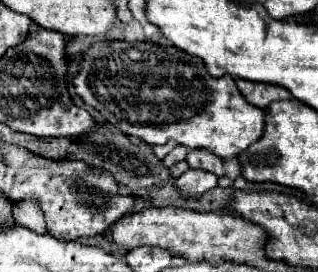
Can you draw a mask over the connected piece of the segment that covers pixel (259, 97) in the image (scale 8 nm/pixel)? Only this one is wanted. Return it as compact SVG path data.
M238 80L238 90L242 96L258 108L268 108L276 100L288 100L290 92L286 88L280 88L278 84L264 84L264 82L250 82L250 80Z

